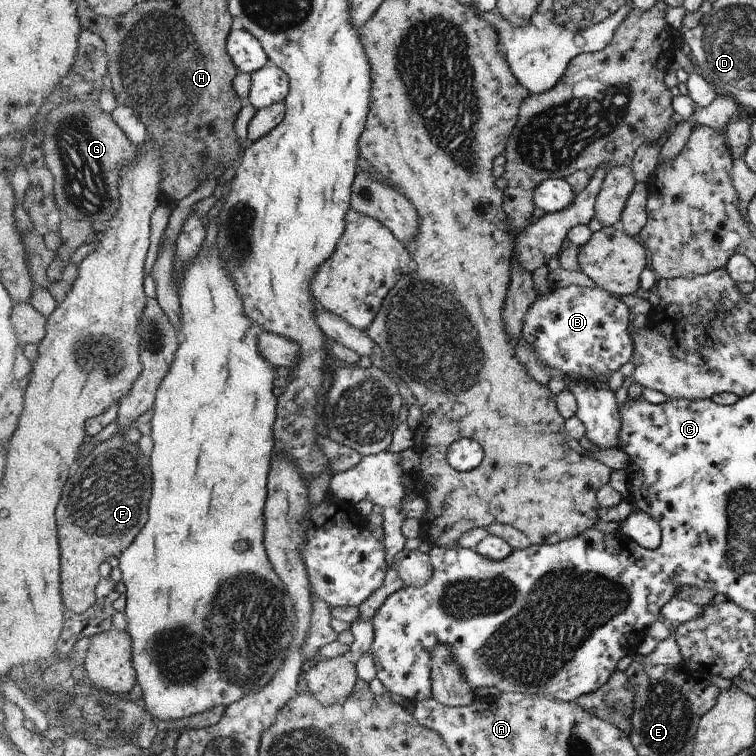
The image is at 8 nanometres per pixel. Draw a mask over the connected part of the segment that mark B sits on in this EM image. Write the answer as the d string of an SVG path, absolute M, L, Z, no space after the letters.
M570 285L550 289L547 296L534 301L529 312L525 314L524 328L521 332L521 336L537 350L544 364L551 366L554 371L561 370L567 381L581 381L610 374L631 360L634 344L628 330L630 310L620 300L616 300L614 295L600 287Z

